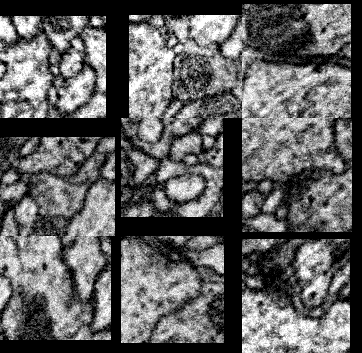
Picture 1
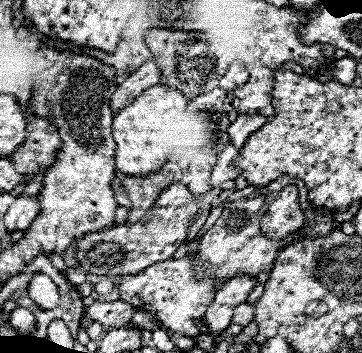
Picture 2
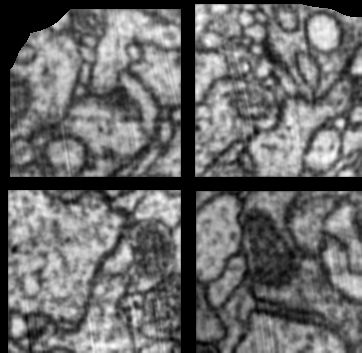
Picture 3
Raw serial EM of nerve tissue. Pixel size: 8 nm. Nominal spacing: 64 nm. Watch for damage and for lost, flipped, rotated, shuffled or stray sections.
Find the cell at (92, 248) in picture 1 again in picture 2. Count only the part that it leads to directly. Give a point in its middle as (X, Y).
(36, 152)

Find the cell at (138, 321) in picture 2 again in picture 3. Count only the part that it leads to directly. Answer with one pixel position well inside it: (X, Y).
(123, 25)

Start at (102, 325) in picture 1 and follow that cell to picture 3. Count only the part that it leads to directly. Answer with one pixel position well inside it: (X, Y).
(342, 225)

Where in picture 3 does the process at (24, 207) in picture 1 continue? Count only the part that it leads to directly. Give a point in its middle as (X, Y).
(130, 201)

